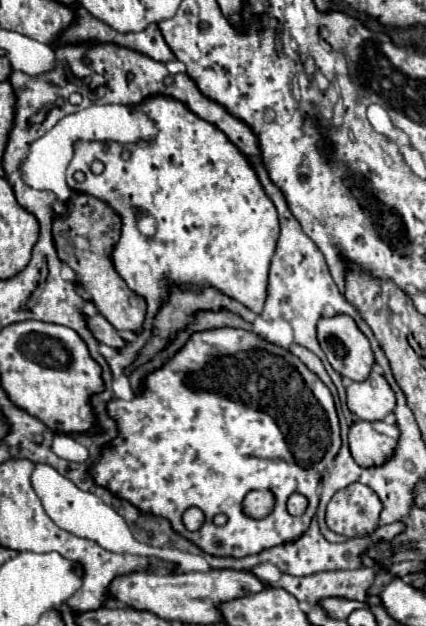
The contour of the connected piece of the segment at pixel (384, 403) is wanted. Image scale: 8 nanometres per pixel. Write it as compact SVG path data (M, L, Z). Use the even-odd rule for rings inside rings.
M370 373L362 383L350 383L346 387L348 409L362 421L382 421L396 407L396 395L384 375Z

